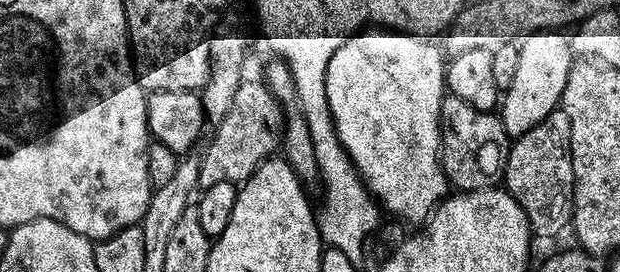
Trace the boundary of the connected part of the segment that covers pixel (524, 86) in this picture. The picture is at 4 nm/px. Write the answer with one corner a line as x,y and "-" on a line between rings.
551,31
549,33
530,33
526,37
521,38
518,45
520,59
516,62
516,76
512,79
512,87
508,87
504,91
504,96
500,101
502,126
511,139
517,139
520,135
532,131
532,127
536,127
552,110
561,106
562,82
564,80
564,65
562,69
562,45
564,49
564,37
562,39
562,36
561,32

